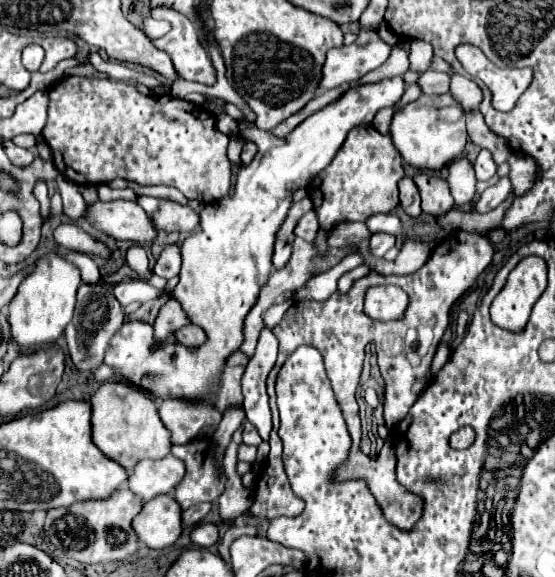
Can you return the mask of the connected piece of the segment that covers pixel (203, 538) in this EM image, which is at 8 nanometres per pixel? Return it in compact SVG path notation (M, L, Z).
M202 523L190 533L192 541L200 547L212 547L218 541L218 527L214 523Z

